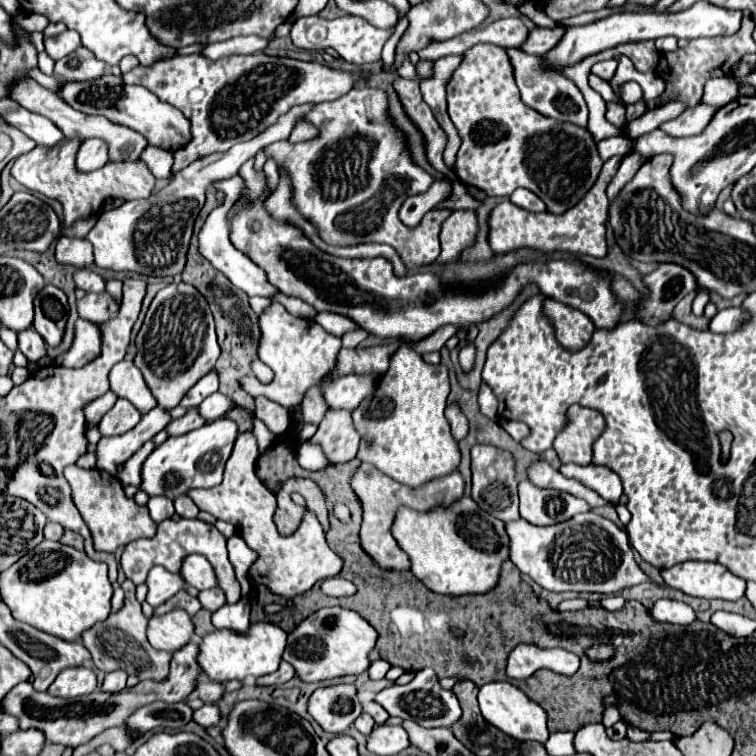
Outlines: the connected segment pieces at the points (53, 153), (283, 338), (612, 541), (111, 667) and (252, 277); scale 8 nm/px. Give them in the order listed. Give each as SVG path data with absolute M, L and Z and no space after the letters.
M64 139L56 147L36 147L30 153L22 155L12 165L12 177L24 187L38 191L46 197L52 197L64 207L64 223L72 225L80 217L88 217L100 211L102 203L110 197L120 199L148 199L154 191L156 177L150 173L144 161L109 161L104 167L92 173L76 171L76 153L82 145L82 139Z
M272 303L264 313L260 313L258 325L258 359L274 371L274 379L265 385L254 377L244 376L240 379L240 386L253 397L265 395L280 405L298 405L304 391L318 385L332 371L340 349L340 339L324 331L324 327L320 327L316 321L292 317L280 303Z
M594 511L580 513L572 521L552 527L532 527L528 521L518 519L506 523L506 533L510 537L510 561L542 589L554 593L616 593L624 587L648 581L634 561L628 535L610 519L604 519Z
M128 581L122 583L122 589L126 593L124 597L124 605L116 611L116 613L110 613L106 621L100 621L96 623L92 629L84 631L82 635L82 643L84 647L90 651L92 655L92 661L94 665L104 671L104 673L110 673L110 671L116 671L116 669L122 669L126 671L128 675L138 675L140 681L144 679L152 679L152 681L164 681L168 677L168 671L170 671L170 659L172 659L172 653L164 653L164 651L156 651L148 639L146 639L146 625L148 625L148 619L142 615L142 609L140 609L140 603L136 601L136 587Z
M237 174L230 179L216 181L212 186L217 190L223 191L226 197L220 207L216 207L216 209L210 211L208 219L204 221L204 225L202 225L202 229L200 229L200 235L198 235L198 251L200 251L200 255L202 255L204 259L208 259L218 271L222 271L222 273L232 281L232 285L238 287L238 289L242 289L246 295L250 295L250 297L252 297L252 295L262 295L262 297L274 295L274 293L276 293L276 287L272 287L272 285L266 281L264 271L262 271L260 267L256 267L256 265L254 265L242 251L238 251L238 249L232 245L232 241L230 241L230 225L228 225L228 221L226 221L226 215L228 215L228 211L230 211L230 208L238 199L243 189L244 183L242 178Z

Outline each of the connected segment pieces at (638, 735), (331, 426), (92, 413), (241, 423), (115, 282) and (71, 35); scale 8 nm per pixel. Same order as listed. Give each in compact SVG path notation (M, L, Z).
M630 725L628 727L628 733L626 733L626 739L632 739L632 741L664 741L664 739L674 739L674 735L672 733L648 733L648 731L644 731L644 729L638 729L638 727L634 727L634 725Z
M332 409L322 419L312 441L320 443L324 455L336 463L336 461L350 461L356 456L360 435L356 433L352 417L346 409Z
M109 390L104 393L100 399L92 399L84 405L84 417L86 417L86 423L88 425L94 425L102 419L102 415L112 409L112 405L116 403L116 395Z
M236 405L236 407L232 407L224 417L226 417L226 419L236 421L236 425L238 425L238 431L240 431L240 433L242 433L242 431L252 431L252 429L254 429L254 413L252 413L252 411L248 411L246 407Z
M111 278L105 280L105 283L106 291L110 293L113 297L115 297L120 305L122 301L122 281L116 278Z
M64 31L56 37L44 37L44 47L46 53L56 61L62 59L64 55L68 55L72 49L76 49L80 45L80 35L76 31Z

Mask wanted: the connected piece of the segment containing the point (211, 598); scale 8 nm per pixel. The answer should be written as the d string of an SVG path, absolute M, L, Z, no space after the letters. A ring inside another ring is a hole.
M214 587L214 589L208 589L208 591L200 591L198 599L200 599L202 607L212 611L212 613L218 611L226 603L226 595L224 595L224 591L220 587Z

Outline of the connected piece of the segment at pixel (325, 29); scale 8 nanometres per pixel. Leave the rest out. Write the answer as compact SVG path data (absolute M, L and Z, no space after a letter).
M342 15L342 17L334 19L334 21L326 21L326 19L320 19L320 17L296 19L294 25L292 25L292 31L290 31L290 37L292 37L292 43L296 47L300 47L300 49L324 51L324 49L332 47L348 63L358 65L358 67L364 67L364 65L370 65L370 63L380 61L382 47L392 37L392 33L394 33L394 27L390 27L390 29L378 29L378 27L370 25L366 19L362 19L362 17Z

